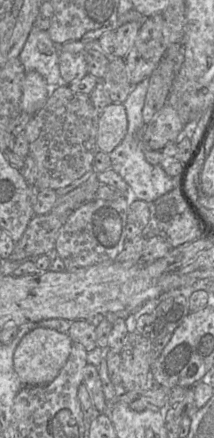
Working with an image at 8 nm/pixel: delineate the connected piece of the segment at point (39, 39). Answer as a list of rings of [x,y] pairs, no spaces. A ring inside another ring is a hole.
[[[34,25],[19,54],[19,59],[25,72],[38,72],[50,87],[66,85],[59,70],[59,46],[50,39],[47,31]]]

